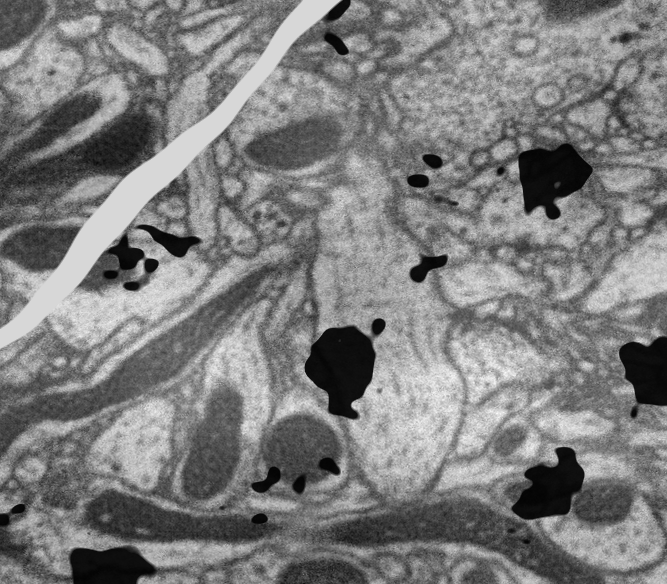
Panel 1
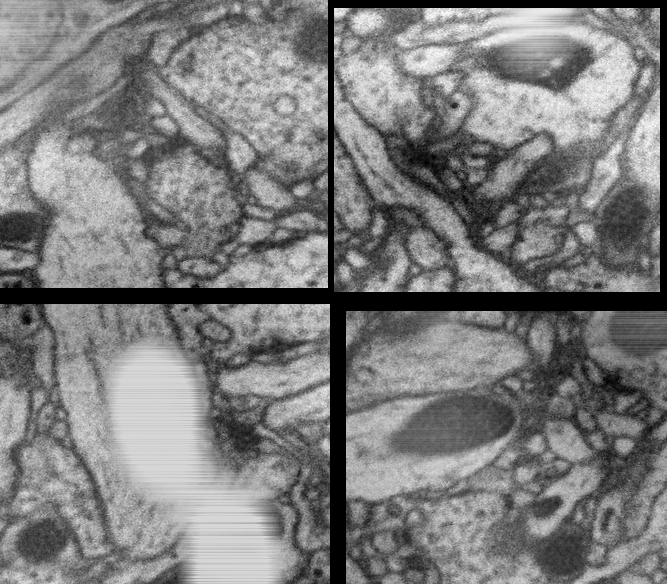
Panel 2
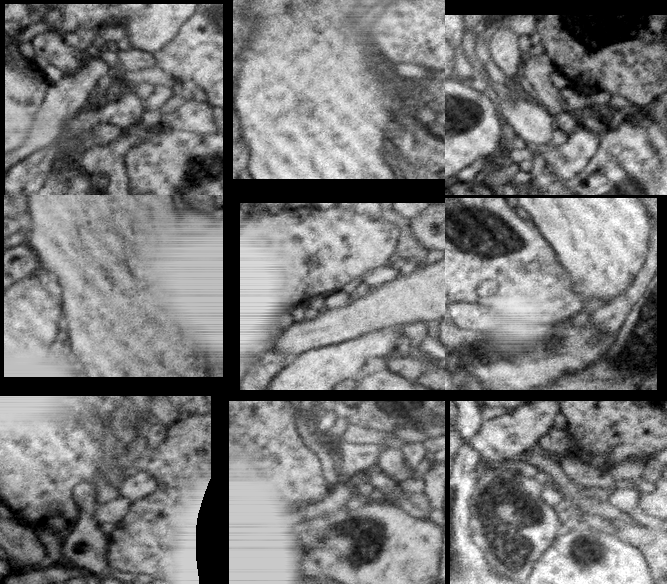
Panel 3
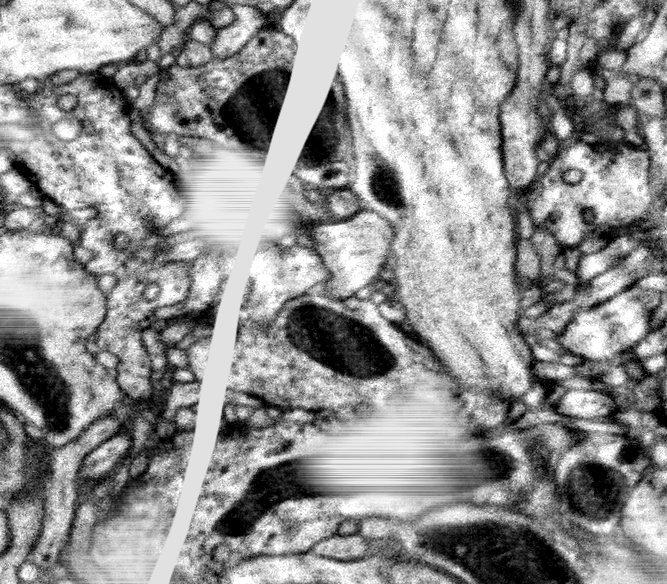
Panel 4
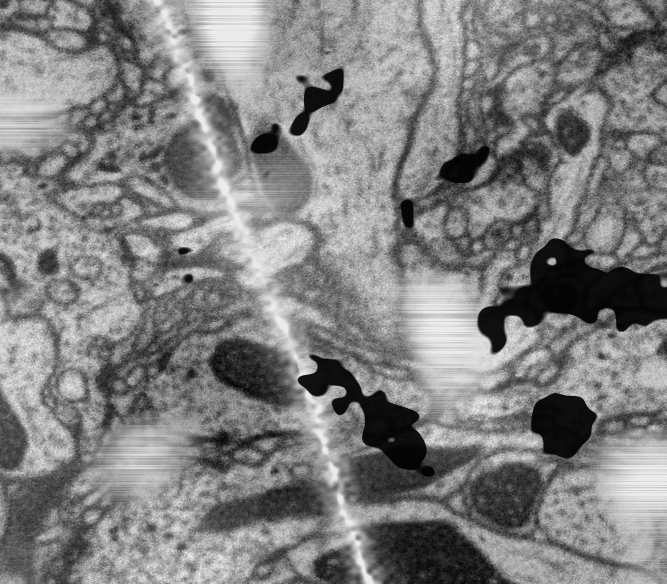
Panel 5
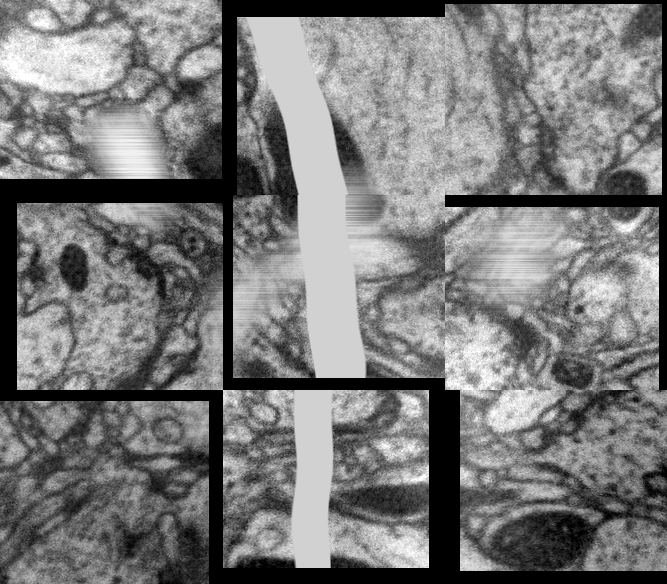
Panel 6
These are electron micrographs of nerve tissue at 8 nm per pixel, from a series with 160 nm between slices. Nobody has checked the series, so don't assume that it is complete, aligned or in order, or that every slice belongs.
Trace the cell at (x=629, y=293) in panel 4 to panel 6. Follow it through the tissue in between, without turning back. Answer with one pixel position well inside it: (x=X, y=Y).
(x=518, y=408)

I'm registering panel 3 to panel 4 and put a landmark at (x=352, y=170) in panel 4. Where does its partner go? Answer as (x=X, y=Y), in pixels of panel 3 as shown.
(x=23, y=225)

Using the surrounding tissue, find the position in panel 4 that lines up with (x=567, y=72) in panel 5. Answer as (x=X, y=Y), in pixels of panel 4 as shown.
(x=660, y=71)

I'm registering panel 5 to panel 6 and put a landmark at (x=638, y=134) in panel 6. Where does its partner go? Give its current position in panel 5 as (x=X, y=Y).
(x=584, y=60)

